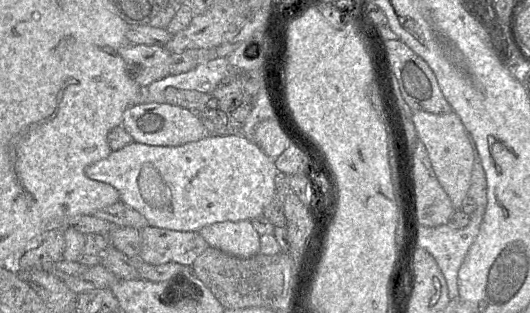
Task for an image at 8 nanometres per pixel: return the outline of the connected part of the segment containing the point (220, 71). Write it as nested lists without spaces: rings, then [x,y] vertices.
[[[218,56],[187,72],[176,75],[169,74],[155,80],[144,89],[152,95],[159,94],[168,87],[212,93],[219,82],[228,74],[230,68],[227,58]]]

